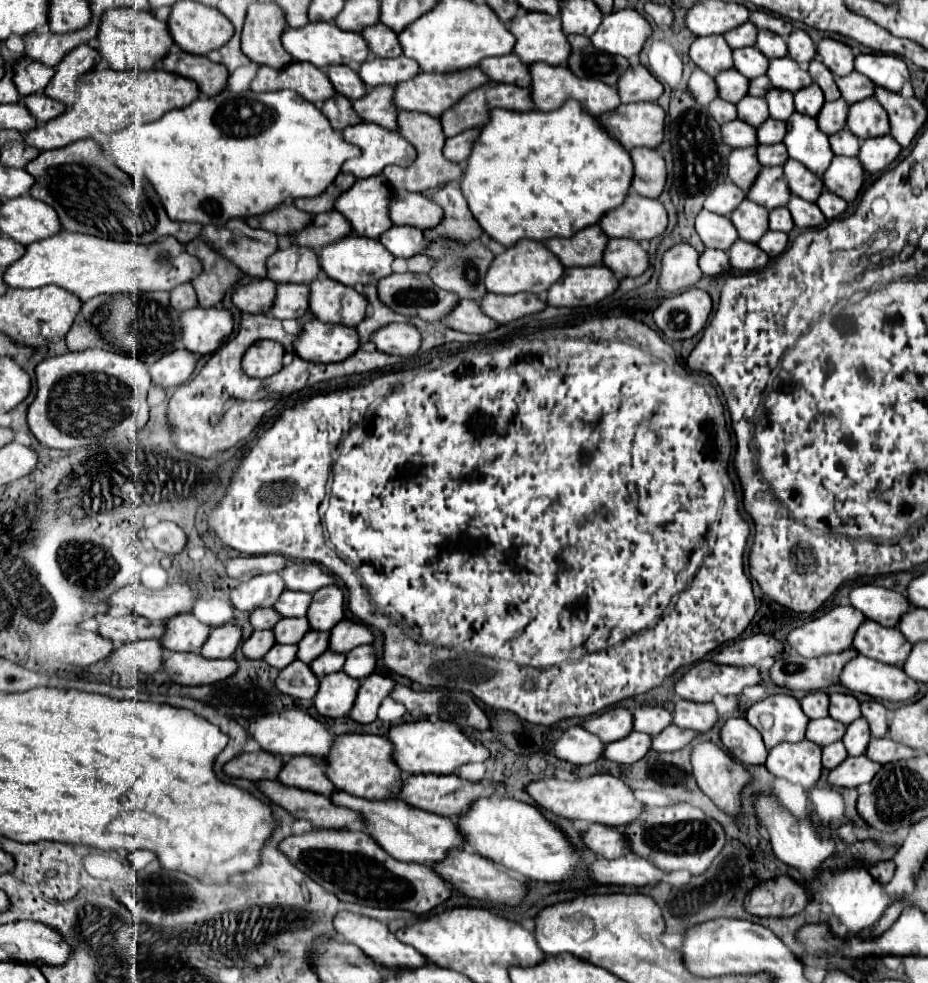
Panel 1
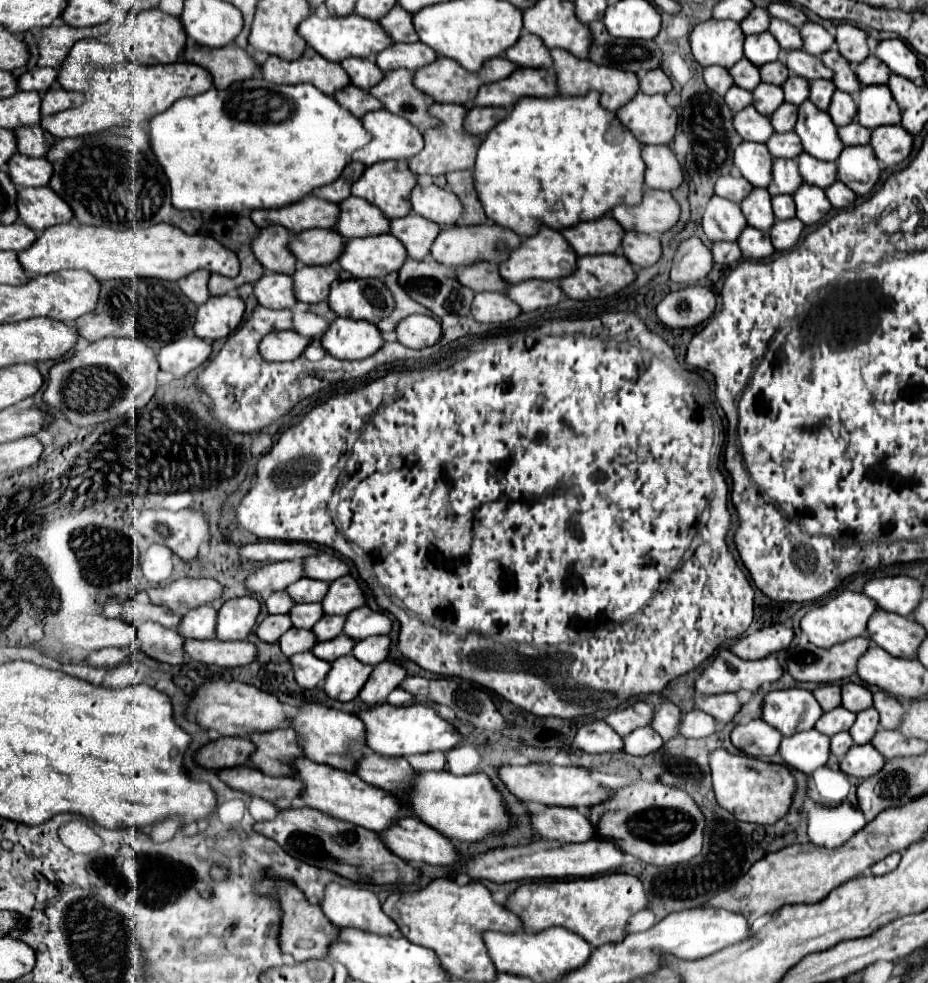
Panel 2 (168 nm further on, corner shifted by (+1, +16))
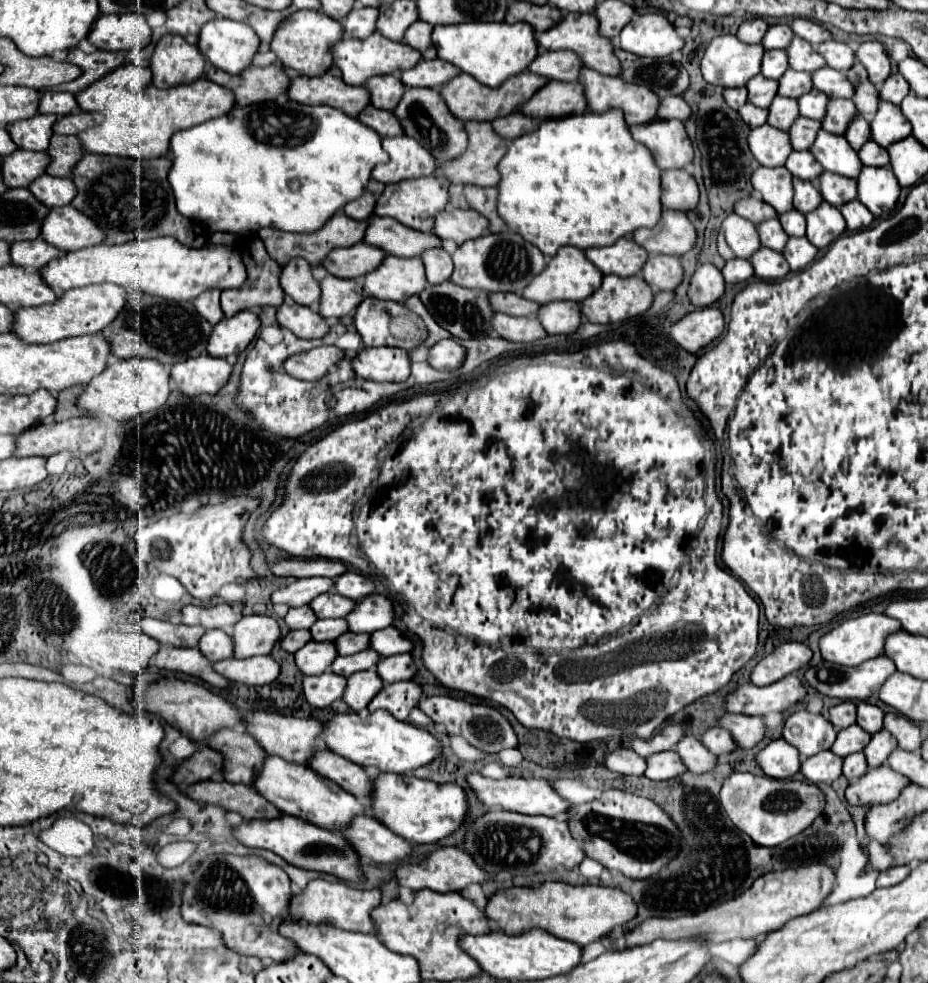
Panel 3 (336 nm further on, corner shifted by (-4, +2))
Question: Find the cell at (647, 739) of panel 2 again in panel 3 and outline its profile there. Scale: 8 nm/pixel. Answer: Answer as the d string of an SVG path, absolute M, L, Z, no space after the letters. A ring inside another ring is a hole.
M670 750L670 752L660 752L650 756L648 760L648 768L646 768L646 778L654 780L654 782L666 782L672 778L682 776L684 772L688 772L686 764L682 762L682 758Z

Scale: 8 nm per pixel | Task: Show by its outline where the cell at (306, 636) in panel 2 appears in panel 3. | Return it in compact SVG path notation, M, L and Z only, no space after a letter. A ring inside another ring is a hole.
M308 642L304 648L300 648L296 654L296 664L306 676L322 674L326 672L332 662L338 656L338 650L334 642Z

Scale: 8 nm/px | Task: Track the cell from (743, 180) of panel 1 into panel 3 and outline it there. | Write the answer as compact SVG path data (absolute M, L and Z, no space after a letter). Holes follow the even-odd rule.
M758 168L752 174L752 186L778 214L784 214L792 208L792 174L786 168Z

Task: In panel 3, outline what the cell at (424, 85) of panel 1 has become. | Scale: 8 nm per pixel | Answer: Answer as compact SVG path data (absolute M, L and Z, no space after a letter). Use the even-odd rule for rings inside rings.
M526 70L526 72L518 74L518 76L508 78L500 88L488 88L488 86L480 84L474 76L460 74L460 76L452 78L448 84L444 84L442 90L440 90L440 94L442 94L442 98L446 100L450 112L456 118L460 118L464 122L468 122L468 120L480 120L480 122L486 120L486 122L492 122L492 120L496 120L500 116L506 116L506 114L518 110L518 106L522 106L524 102L528 102L534 96L534 92L538 92L540 86L544 86L546 82L548 82L546 78L542 78L542 76Z

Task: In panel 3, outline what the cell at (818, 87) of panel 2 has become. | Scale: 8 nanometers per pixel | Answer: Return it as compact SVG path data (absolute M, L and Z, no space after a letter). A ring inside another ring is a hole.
M830 100L826 118L822 120L822 128L830 134L844 136L850 122L858 116L858 108L852 100Z

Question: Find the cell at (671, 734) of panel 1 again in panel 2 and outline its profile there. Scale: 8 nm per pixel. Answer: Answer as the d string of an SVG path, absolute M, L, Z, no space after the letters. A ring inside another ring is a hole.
M691 710L687 714L681 714L679 720L679 734L685 738L705 738L715 732L715 720L701 712L701 710Z

